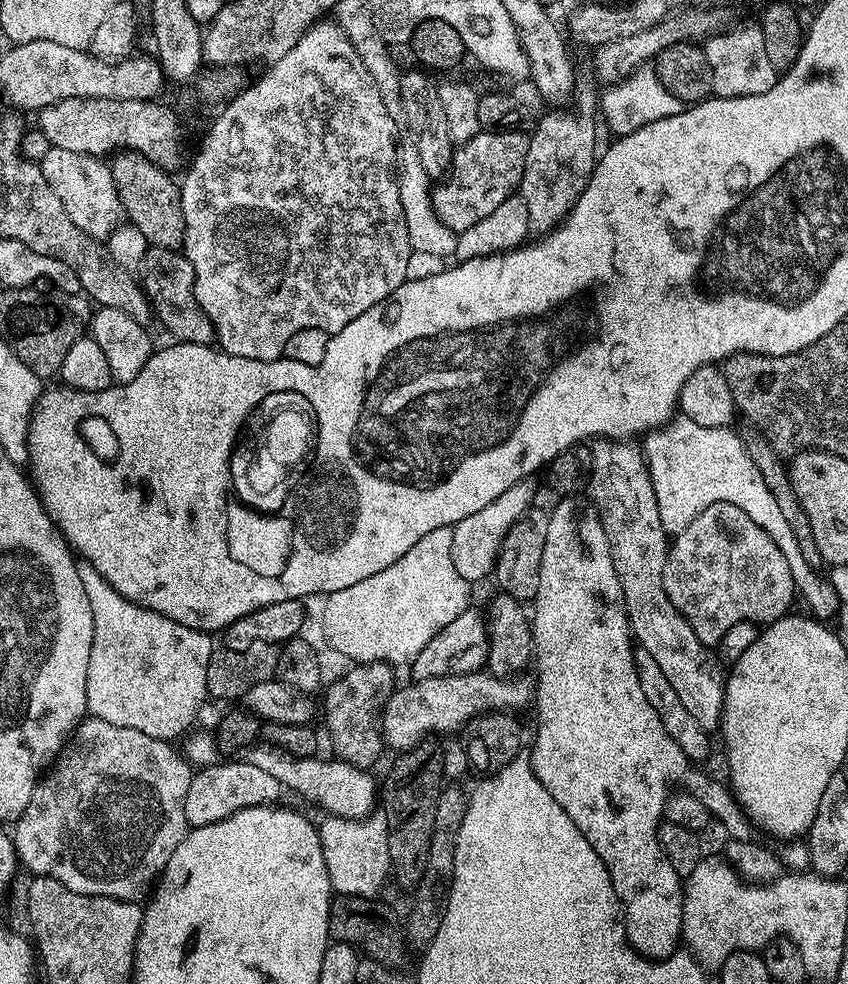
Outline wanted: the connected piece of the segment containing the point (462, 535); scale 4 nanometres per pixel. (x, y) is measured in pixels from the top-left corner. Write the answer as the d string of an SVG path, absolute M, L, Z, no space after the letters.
M531 483L515 484L506 490L506 494L498 494L490 506L482 506L482 510L477 510L475 514L470 514L470 518L462 518L452 528L454 534L454 546L452 547L452 557L454 558L454 570L462 579L475 582L483 576L491 577L496 567L496 560L500 556L500 548L504 544L504 539L508 531L514 527L523 516L529 515L532 504Z

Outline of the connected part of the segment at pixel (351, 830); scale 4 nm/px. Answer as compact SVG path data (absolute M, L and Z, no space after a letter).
M373 811L372 815L365 816L363 820L347 820L341 816L325 815L324 821L319 821L318 827L320 829L320 841L322 842L322 858L326 858L326 870L330 874L330 882L333 889L341 896L362 896L365 898L379 897L379 892L383 890L384 883L389 883L390 873L392 870L392 863L390 862L390 846L388 845L388 823L384 817L383 811Z

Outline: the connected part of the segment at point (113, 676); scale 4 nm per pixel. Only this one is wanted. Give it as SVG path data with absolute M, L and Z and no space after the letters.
M79 561L78 578L82 578L82 587L90 599L99 602L92 614L96 625L86 676L88 712L95 719L114 722L114 726L142 730L150 738L172 742L175 736L183 737L193 727L204 700L209 699L206 666L214 651L213 639L172 620L176 642L166 642L166 638L160 638L166 636L166 630L160 628L168 624L146 611L139 613L139 620L136 605L122 598L90 561Z

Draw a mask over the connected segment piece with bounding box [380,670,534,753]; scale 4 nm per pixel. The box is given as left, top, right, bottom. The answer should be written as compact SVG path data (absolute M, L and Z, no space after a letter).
M487 670L479 672L467 672L457 676L443 676L442 678L426 678L409 683L409 688L397 687L389 695L384 704L384 711L380 717L380 731L384 737L384 743L389 749L396 748L397 753L409 752L417 744L425 743L431 732L456 732L470 723L476 716L482 716L485 712L503 712L505 710L516 710L512 708L524 708L533 703L534 684L527 675L520 674L515 678L501 678L492 675Z

